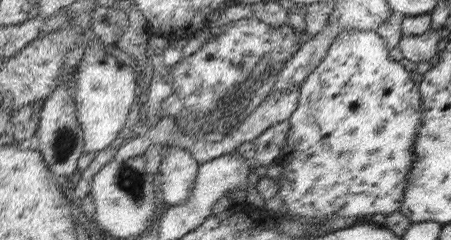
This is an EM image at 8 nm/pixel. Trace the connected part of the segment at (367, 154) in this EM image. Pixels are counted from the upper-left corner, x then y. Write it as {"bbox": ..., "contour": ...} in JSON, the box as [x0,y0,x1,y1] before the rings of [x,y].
{"bbox":[278,29,423,224],"contour":[[[343,29],[340,35],[337,34],[333,47],[331,47],[329,55],[325,56],[323,63],[305,80],[305,83],[301,84],[299,108],[291,118],[291,136],[289,136],[289,142],[287,142],[287,146],[285,146],[285,150],[283,150],[283,154],[278,161],[284,168],[283,176],[279,179],[281,181],[279,195],[288,210],[286,215],[288,218],[299,215],[302,218],[300,222],[305,222],[305,218],[307,218],[307,224],[319,224],[319,222],[325,222],[327,218],[337,216],[355,215],[379,218],[379,216],[385,217],[393,211],[400,210],[403,197],[405,197],[403,193],[405,193],[405,185],[408,184],[409,171],[413,170],[413,159],[415,159],[413,145],[415,145],[415,135],[417,135],[419,121],[423,118],[422,100],[417,84],[411,80],[411,74],[405,68],[403,68],[403,72],[397,70],[397,61],[389,55],[389,50],[387,40],[379,32]]]}

